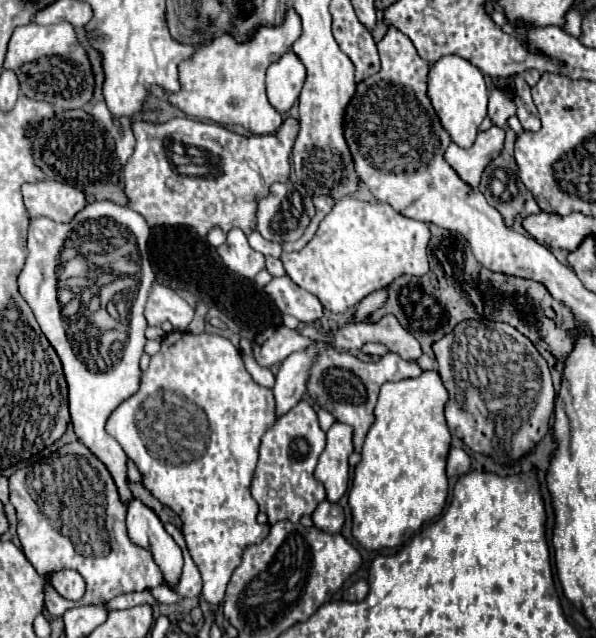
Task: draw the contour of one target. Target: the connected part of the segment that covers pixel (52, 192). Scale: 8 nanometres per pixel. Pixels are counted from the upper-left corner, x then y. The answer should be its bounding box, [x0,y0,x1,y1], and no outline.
[22,180,86,222]

